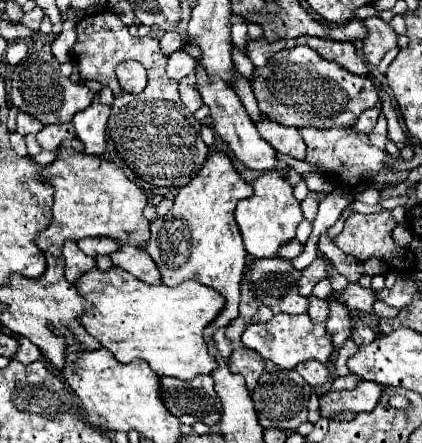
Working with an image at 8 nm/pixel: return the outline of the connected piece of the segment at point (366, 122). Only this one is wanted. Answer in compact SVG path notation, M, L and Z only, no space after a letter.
M366 109L366 111L358 117L354 129L360 131L360 133L370 133L370 131L374 129L374 125L376 125L376 119L378 119L378 109Z

